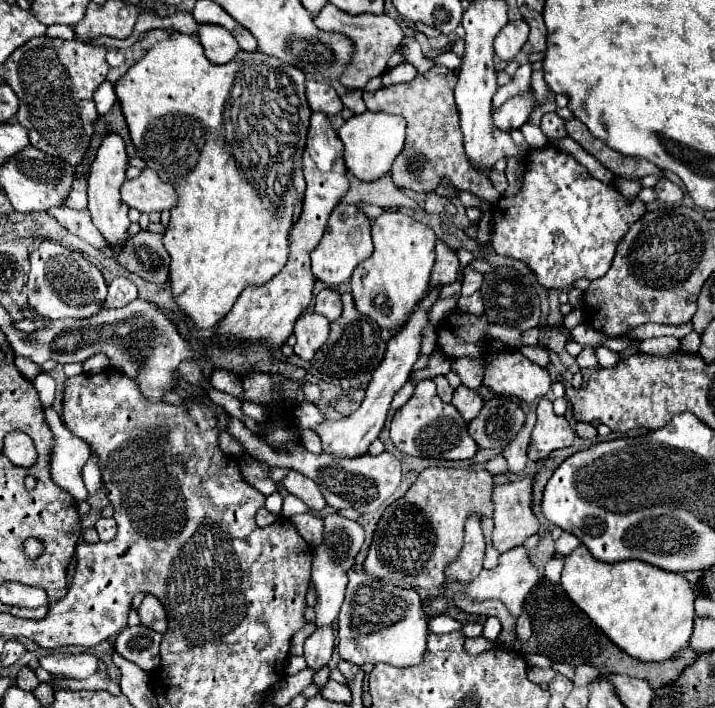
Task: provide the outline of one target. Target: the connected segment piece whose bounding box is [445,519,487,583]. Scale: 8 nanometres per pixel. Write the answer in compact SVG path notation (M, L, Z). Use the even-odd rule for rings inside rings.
M469 519L465 525L465 545L457 561L445 567L445 575L465 583L475 579L483 569L485 549L487 549L487 543L485 543L485 535L481 531L479 519Z

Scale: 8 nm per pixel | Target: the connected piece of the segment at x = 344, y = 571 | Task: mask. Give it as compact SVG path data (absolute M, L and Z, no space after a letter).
M329 513L323 517L325 523L325 537L321 541L321 545L315 547L313 551L313 571L311 571L311 581L315 587L315 595L317 595L317 605L315 605L315 625L333 625L343 597L345 597L345 589L347 589L347 579L349 579L349 569L353 569L355 565L355 557L365 541L365 531L357 521L351 521L343 515Z

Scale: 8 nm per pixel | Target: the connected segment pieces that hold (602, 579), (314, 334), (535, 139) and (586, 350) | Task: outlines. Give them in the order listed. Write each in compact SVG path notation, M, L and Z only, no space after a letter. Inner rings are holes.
M579 545L565 557L561 587L569 599L625 653L641 661L665 661L689 645L695 593L691 583L671 571L641 561L601 563Z
M303 313L295 323L295 355L305 361L311 361L321 349L321 345L329 339L329 321L317 313Z
M523 125L521 131L523 131L523 135L525 135L525 141L527 141L533 149L545 149L545 147L549 145L545 133L543 133L539 127L535 127L535 125Z
M583 347L583 351L577 355L577 365L583 369L597 369L597 359L593 355L593 347Z

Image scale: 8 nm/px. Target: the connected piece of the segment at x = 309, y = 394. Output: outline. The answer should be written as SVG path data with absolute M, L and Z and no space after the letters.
M305 381L305 383L301 383L301 389L303 389L303 395L305 395L305 401L315 403L315 401L321 399L321 389L319 389L317 383L309 383L309 381Z

